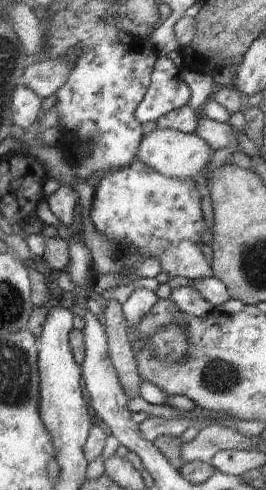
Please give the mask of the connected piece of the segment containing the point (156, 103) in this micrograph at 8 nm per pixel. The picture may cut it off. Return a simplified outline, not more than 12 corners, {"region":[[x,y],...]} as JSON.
{"region":[[158,56],[140,124],[188,104],[191,90],[172,59]]}

